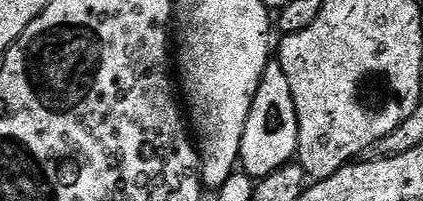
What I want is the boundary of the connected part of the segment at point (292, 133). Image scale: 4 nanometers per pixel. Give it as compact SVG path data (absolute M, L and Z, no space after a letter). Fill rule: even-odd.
M270 61L262 73L258 93L252 102L250 117L246 117L246 129L242 133L240 163L248 175L265 177L291 164L298 155L298 113L294 109L294 93L290 93L290 81L282 73L278 61Z

